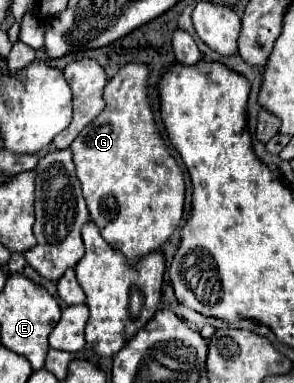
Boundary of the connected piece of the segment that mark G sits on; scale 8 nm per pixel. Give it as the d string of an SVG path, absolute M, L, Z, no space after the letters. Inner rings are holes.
M131 61L125 67L117 71L117 75L105 85L103 99L105 107L91 125L87 125L79 137L71 143L73 161L77 167L77 179L81 181L85 201L89 203L89 215L91 221L101 229L101 235L105 241L121 251L131 263L139 257L161 249L161 245L169 239L169 235L177 229L181 215L183 215L183 203L185 203L185 181L183 171L177 165L177 161L171 157L151 111L151 101L147 93L149 69L147 65L139 61Z

